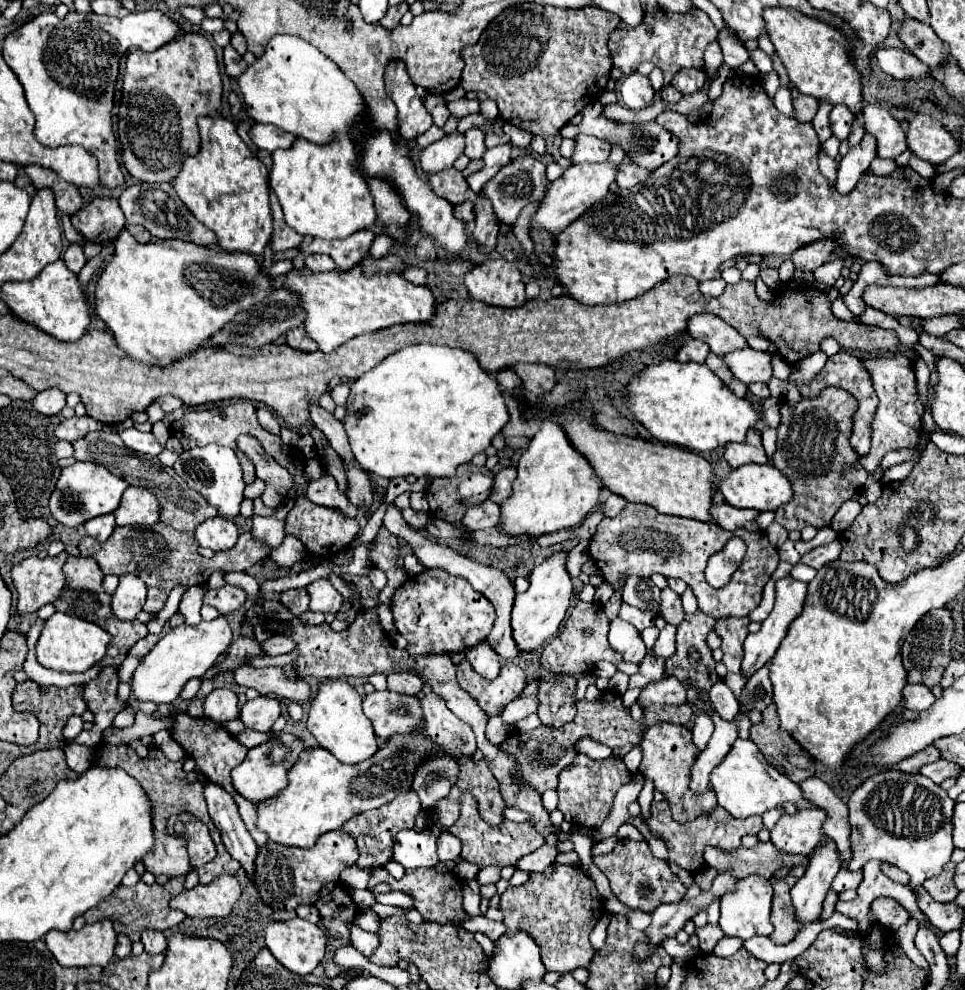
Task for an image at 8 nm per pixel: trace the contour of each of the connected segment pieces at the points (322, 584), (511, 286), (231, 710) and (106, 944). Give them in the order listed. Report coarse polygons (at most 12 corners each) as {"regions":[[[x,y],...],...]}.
{"regions":[[[327,579],[305,589],[311,611],[337,613],[343,597]],[[503,259],[465,275],[471,299],[497,307],[527,301],[521,271]],[[229,689],[205,699],[205,717],[215,723],[239,719],[239,699]],[[103,919],[79,931],[49,931],[63,967],[105,967],[117,933]]]}

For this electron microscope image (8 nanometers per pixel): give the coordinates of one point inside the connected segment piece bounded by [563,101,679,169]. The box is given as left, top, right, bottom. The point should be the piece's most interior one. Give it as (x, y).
(647, 144)

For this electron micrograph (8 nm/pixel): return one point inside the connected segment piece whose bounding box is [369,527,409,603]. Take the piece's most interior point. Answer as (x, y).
(384, 553)

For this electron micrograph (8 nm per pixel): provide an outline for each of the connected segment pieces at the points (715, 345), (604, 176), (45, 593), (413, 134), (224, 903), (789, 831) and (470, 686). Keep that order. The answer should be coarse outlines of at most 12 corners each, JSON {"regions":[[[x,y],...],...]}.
{"regions":[[[695,315],[687,333],[717,355],[747,347],[747,339],[715,315]],[[619,163],[573,165],[531,227],[559,235],[615,183]],[[65,553],[13,567],[19,613],[53,603],[65,585]],[[403,61],[385,69],[385,91],[399,109],[399,137],[433,125]],[[233,875],[171,899],[187,917],[227,917],[241,895]],[[823,809],[783,815],[771,841],[783,853],[807,855],[821,835]],[[469,661],[459,685],[487,715],[499,715],[525,687],[525,673],[505,663],[497,679],[481,679]]]}

